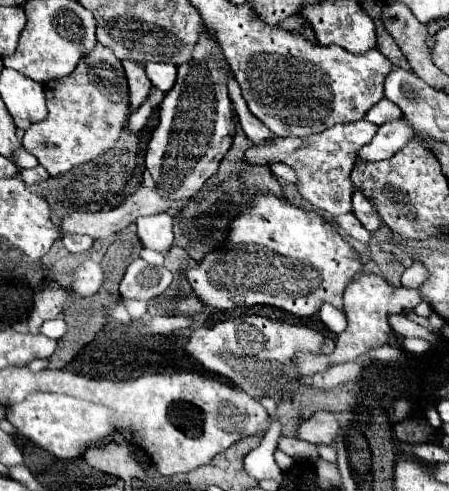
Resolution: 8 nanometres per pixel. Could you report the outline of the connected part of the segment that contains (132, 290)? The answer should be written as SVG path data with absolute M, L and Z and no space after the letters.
M134 260L122 282L120 282L120 296L124 300L152 300L160 296L172 282L172 274L164 266L150 266L144 260Z

